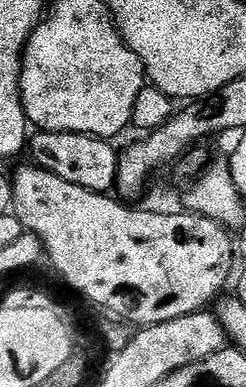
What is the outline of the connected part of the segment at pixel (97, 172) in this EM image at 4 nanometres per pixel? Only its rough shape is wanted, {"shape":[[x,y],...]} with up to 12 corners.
{"shape":[[77,131],[30,139],[39,166],[82,189],[116,186],[120,155]]}

